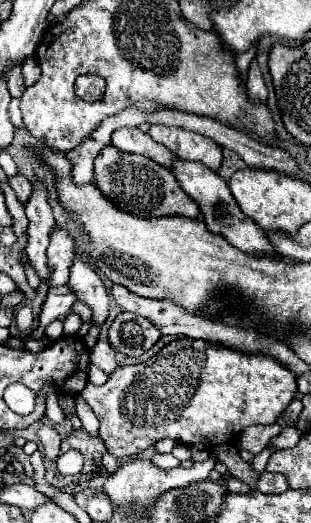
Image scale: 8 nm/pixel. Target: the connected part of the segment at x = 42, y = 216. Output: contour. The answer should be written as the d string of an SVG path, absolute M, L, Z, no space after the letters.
M42 184L32 186L32 196L26 204L26 216L30 220L28 226L28 246L26 254L30 262L34 264L38 276L42 280L48 278L48 268L46 268L46 248L48 248L48 234L52 234L54 226L54 216L52 208L48 204L48 194Z

